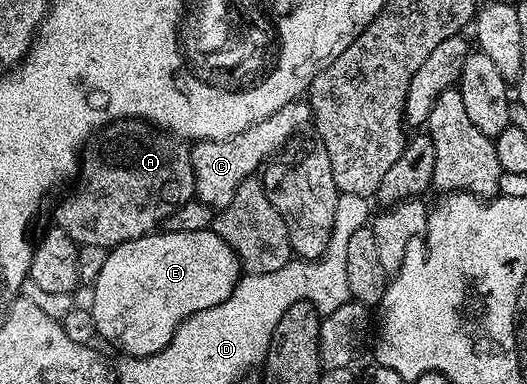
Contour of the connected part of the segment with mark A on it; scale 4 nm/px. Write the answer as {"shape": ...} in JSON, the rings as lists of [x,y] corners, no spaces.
{"shape":[[[127,119],[107,125],[83,148],[80,154],[80,176],[77,178],[78,190],[68,194],[55,207],[53,224],[63,229],[78,246],[104,247],[107,251],[132,239],[148,236],[182,204],[195,200],[190,151],[189,144],[144,121]]]}

